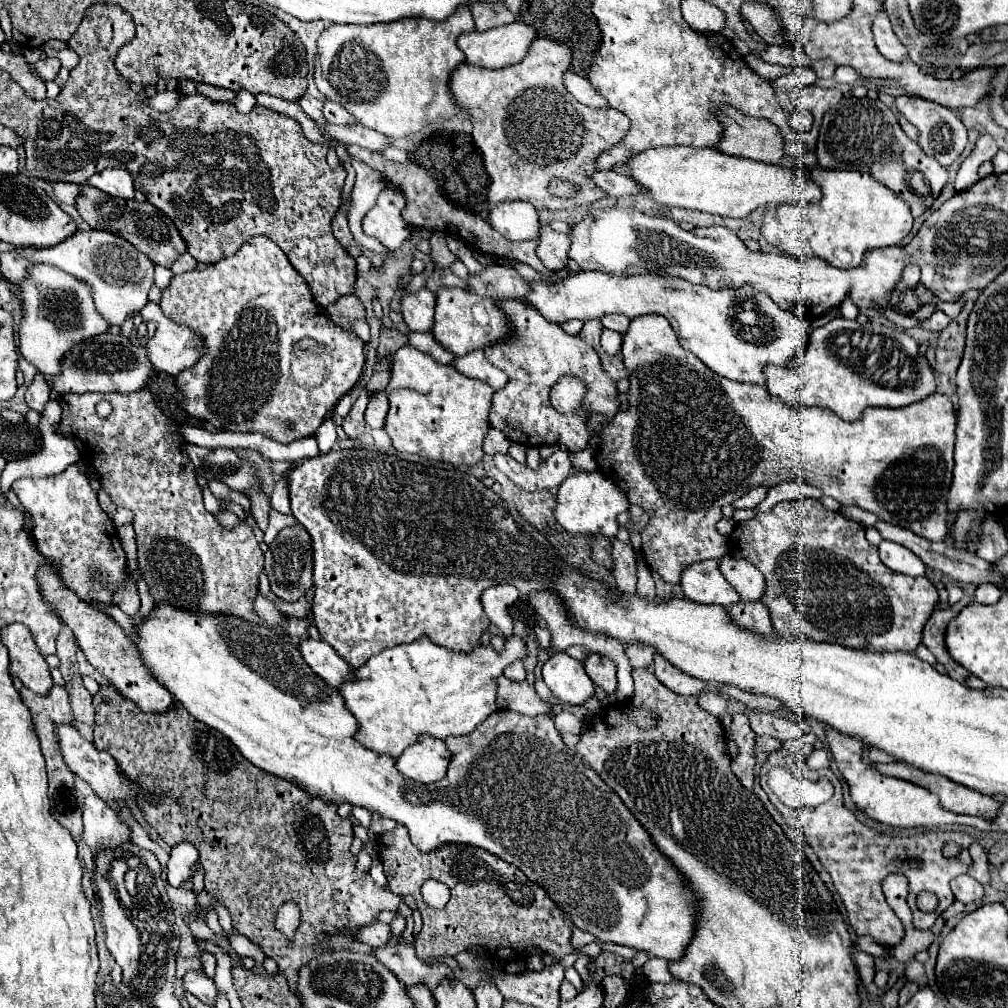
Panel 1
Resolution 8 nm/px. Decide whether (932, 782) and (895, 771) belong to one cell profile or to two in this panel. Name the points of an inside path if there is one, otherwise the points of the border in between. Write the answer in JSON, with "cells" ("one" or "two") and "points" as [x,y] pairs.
{"cells":"one","points":[[913,776]]}

